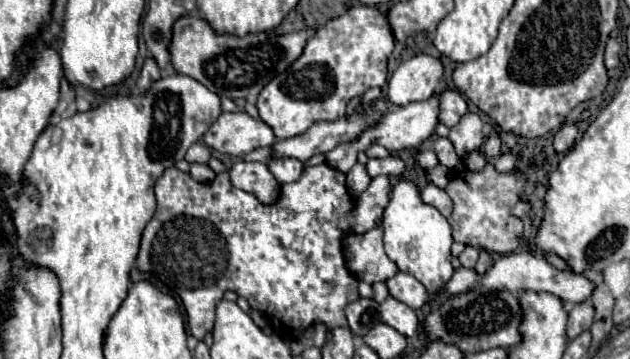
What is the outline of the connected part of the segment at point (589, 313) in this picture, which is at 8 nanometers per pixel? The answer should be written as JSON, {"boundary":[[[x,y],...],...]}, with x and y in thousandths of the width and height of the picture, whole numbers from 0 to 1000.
{"boundary":[[[919,844],[910,855],[910,866],[903,872],[903,894],[900,894],[900,944],[910,950],[916,933],[922,933],[925,922],[932,922],[941,900],[941,855],[938,844]]]}

